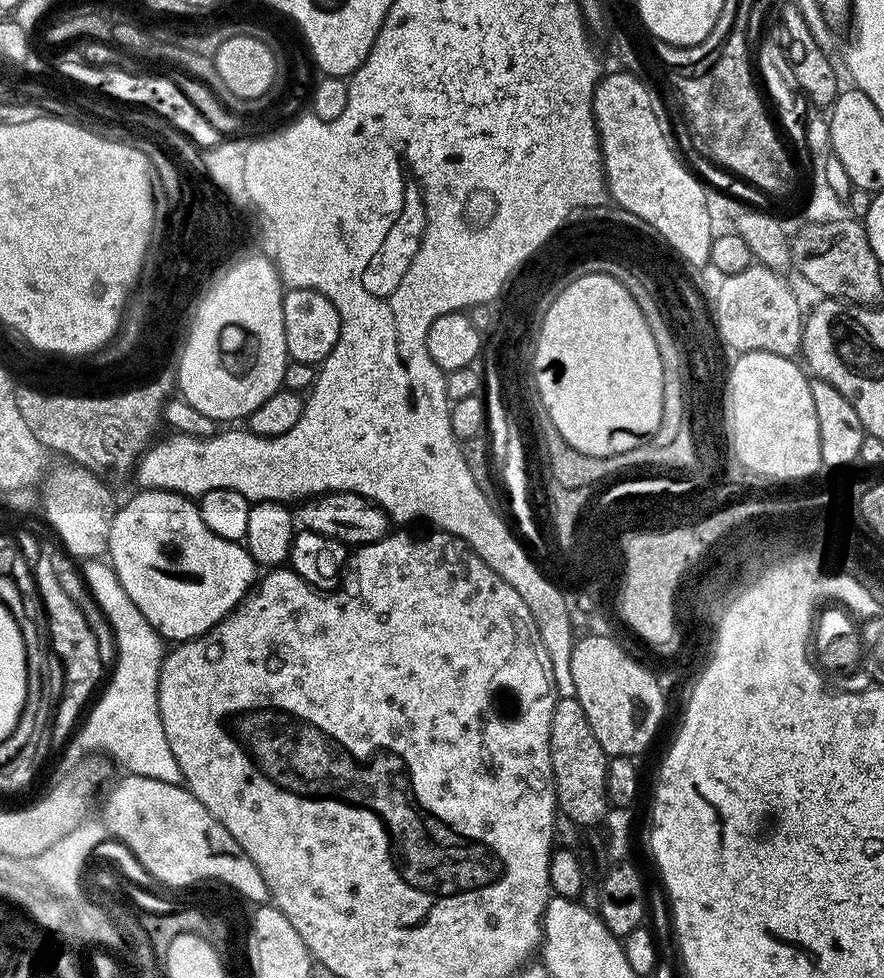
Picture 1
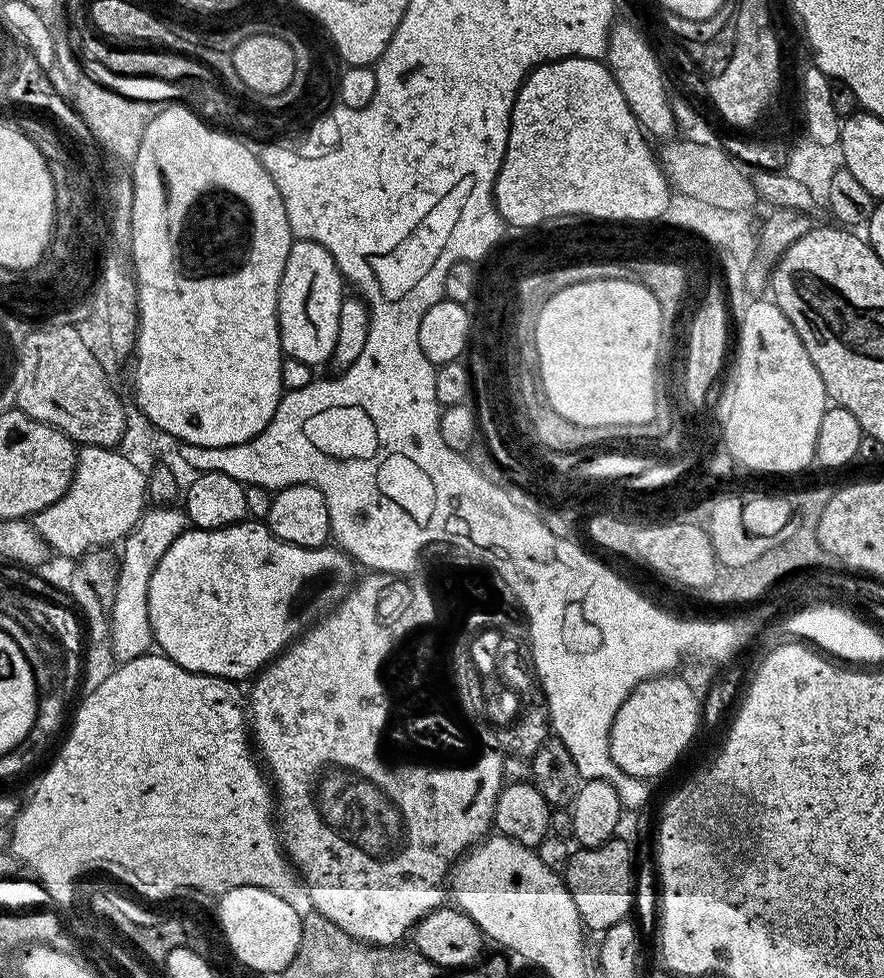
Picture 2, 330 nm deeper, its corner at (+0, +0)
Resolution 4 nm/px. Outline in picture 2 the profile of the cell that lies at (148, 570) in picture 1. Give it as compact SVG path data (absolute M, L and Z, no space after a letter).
M241 522L231 524L228 528L181 531L174 546L170 546L170 550L166 550L166 554L162 554L162 562L158 562L158 566L150 578L148 601L150 602L150 626L155 647L178 666L191 672L201 672L203 676L217 676L233 682L244 682L247 676L255 677L261 668L267 666L271 660L275 660L293 640L303 636L313 624L327 616L352 591L354 587L352 568L354 569L352 557L347 552L341 552L339 547L303 548L287 544L279 540L264 522Z

